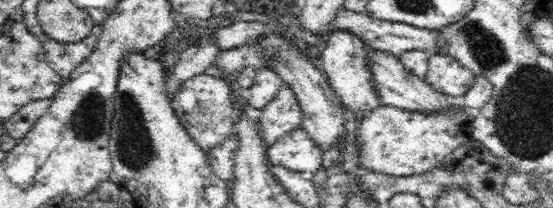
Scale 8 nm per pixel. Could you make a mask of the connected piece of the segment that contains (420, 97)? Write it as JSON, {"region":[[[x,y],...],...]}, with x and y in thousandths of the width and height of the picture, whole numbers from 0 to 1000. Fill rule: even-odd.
{"region":[[[662,231],[665,313],[673,346],[673,394],[684,438],[687,510],[712,510],[720,524],[759,538],[816,538],[828,490],[814,462],[781,423],[770,389],[756,375],[732,327],[727,288],[698,250]]]}

